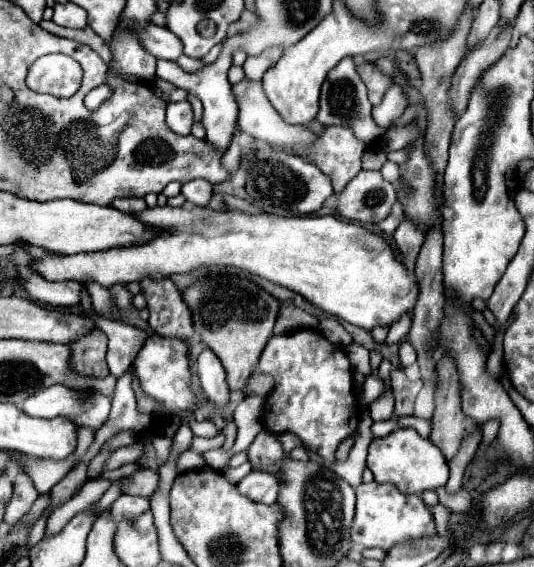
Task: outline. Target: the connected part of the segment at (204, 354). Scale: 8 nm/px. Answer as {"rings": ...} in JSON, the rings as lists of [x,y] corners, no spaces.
{"rings":[[[204,348],[198,356],[198,376],[200,386],[210,402],[214,402],[218,408],[222,408],[228,402],[228,384],[226,384],[226,372],[216,354],[210,348]]]}

